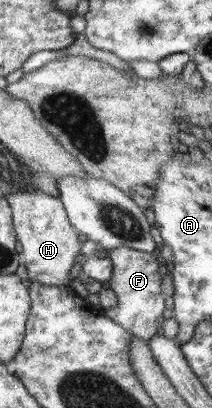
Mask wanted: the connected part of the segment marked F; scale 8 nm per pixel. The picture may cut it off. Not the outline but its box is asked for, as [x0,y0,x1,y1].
[104,247,171,343]

